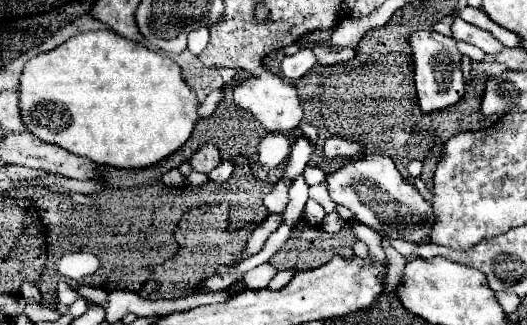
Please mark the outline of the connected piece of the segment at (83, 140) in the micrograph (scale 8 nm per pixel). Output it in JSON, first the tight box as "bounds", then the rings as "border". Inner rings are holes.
{"bounds":[19,30,197,170],"border":[[[97,30],[97,32],[85,32],[85,34],[77,34],[73,38],[69,38],[65,44],[57,46],[55,50],[51,52],[45,52],[45,54],[39,54],[35,58],[31,58],[25,68],[23,68],[23,74],[21,74],[21,80],[19,80],[19,108],[21,108],[21,120],[25,124],[25,128],[39,140],[43,142],[49,142],[49,144],[57,144],[61,148],[65,148],[67,152],[73,152],[77,156],[87,156],[89,160],[97,162],[97,164],[105,164],[105,166],[115,166],[115,168],[125,168],[125,170],[131,170],[131,168],[145,168],[145,166],[151,166],[151,164],[157,164],[159,160],[167,158],[169,154],[173,154],[175,150],[179,150],[187,138],[191,136],[195,124],[197,124],[197,96],[195,96],[195,90],[183,80],[183,74],[181,74],[181,68],[171,60],[167,58],[165,54],[159,54],[159,52],[151,52],[147,50],[145,46],[137,44],[137,42],[131,42],[131,40],[125,40],[123,36],[117,36],[115,32],[111,30]]]}

